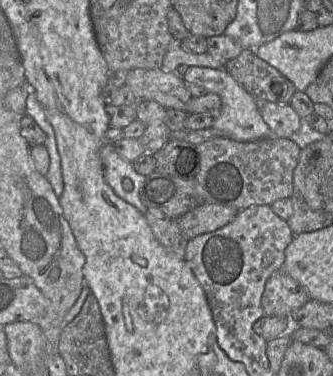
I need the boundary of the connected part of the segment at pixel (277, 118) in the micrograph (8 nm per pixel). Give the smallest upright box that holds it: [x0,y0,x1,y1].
[259,102,301,138]

